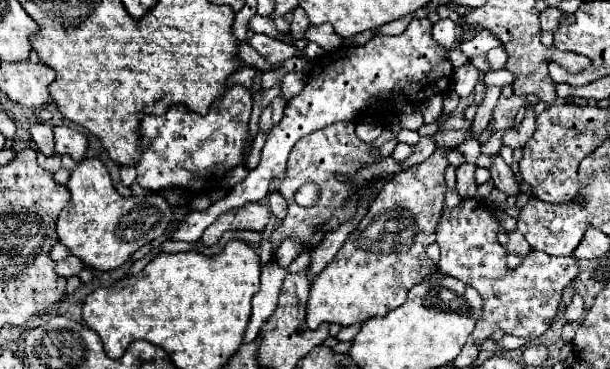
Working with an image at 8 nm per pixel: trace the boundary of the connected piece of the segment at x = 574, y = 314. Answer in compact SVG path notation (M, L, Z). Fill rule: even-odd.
M574 294L572 302L566 306L566 318L568 322L576 322L580 320L582 314L584 314L584 298L580 294Z

